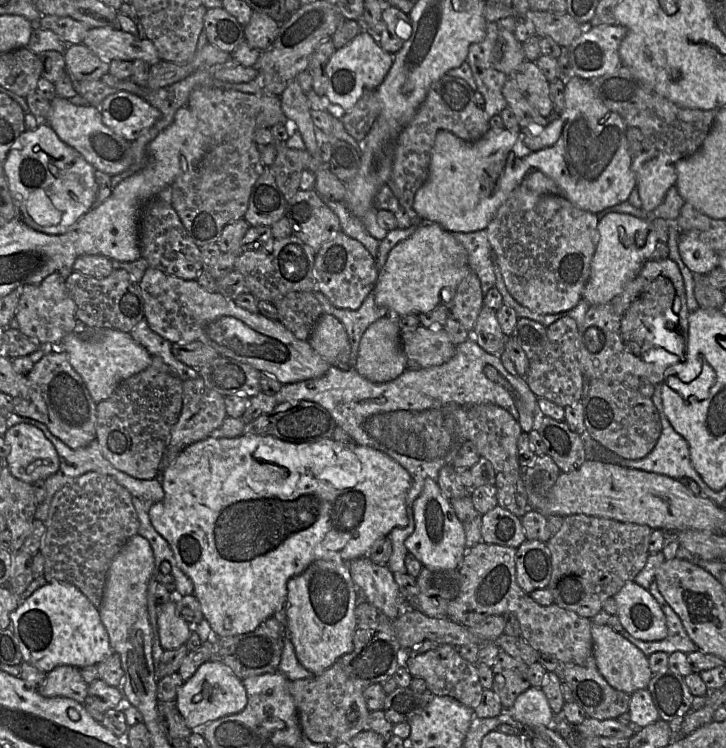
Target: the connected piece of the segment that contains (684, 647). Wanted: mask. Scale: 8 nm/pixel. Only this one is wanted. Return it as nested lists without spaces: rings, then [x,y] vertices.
[[[655,579],[651,582],[648,591],[658,602],[666,617],[668,628],[667,636],[659,641],[642,641],[631,636],[625,629],[621,630],[620,634],[639,648],[646,656],[655,652],[666,652],[667,654],[671,654],[673,652],[680,651],[688,654],[698,650],[695,643],[688,636],[679,616],[674,612],[659,592]]]

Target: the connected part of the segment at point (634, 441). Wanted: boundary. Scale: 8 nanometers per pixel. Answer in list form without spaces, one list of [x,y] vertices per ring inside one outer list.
[[[585,379],[584,396],[584,423],[586,433],[589,434],[604,448],[616,453],[624,459],[636,460],[647,456],[655,447],[662,430],[659,412],[651,398],[641,395],[639,390],[627,388],[623,383]]]

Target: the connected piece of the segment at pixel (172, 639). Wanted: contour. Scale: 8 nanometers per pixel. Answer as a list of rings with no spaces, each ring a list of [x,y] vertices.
[[[175,595],[159,611],[158,630],[164,650],[177,649],[185,645],[189,639],[192,626],[178,614]]]

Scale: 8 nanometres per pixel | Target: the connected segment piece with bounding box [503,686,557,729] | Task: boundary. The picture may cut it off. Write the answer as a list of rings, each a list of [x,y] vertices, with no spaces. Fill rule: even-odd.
[[[532,686],[521,693],[509,709],[504,709],[503,711],[507,711],[510,716],[528,729],[533,729],[538,726],[552,727],[557,717],[552,712],[548,700],[541,688]]]

